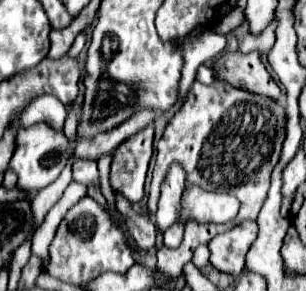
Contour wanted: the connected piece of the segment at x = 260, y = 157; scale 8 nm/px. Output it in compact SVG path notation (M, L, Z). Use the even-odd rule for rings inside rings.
M195 80L191 90L187 92L183 106L171 118L171 122L167 124L167 128L163 132L163 138L157 144L157 162L155 162L153 180L151 180L153 188L149 190L149 200L147 200L147 212L149 214L156 213L159 184L161 184L169 164L181 162L185 172L187 172L187 182L201 186L203 190L209 190L209 192L227 192L227 194L233 194L239 198L241 210L239 210L237 218L231 220L233 226L245 218L255 220L265 198L267 198L267 190L269 190L269 182L271 182L271 170L279 160L283 138L285 138L285 110L279 102L275 102L271 98L247 94L243 90L235 90L227 82L217 82L211 86L205 86L205 84Z

